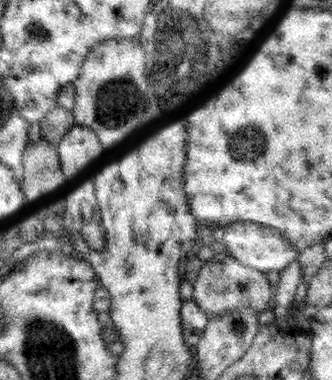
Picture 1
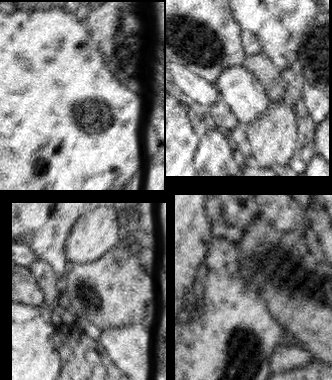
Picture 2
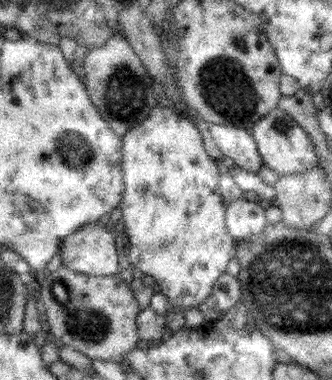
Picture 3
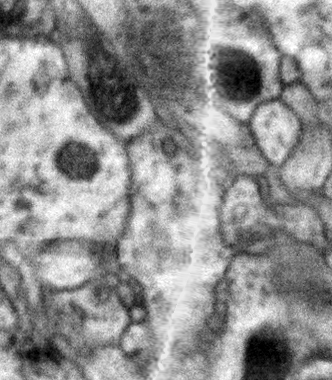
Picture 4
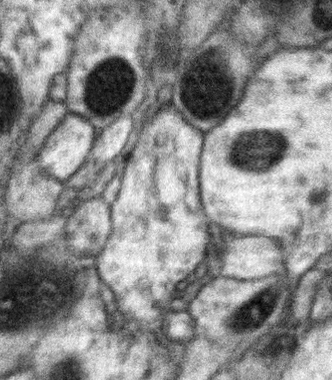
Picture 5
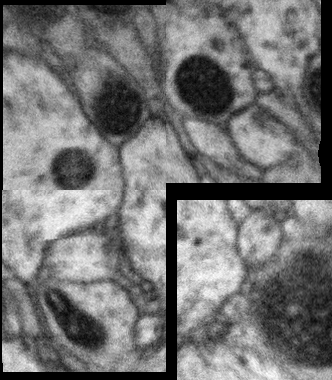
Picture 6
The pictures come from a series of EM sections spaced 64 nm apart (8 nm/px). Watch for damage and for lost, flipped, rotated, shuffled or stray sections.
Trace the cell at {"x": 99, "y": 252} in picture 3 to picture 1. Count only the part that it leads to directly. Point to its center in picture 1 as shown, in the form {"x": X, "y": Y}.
{"x": 256, "y": 245}

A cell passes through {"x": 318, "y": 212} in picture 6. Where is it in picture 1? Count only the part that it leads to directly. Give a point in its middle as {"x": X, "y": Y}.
{"x": 41, "y": 181}

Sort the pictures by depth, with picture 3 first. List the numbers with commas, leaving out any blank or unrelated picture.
3, 6, 5, 2, 4, 1

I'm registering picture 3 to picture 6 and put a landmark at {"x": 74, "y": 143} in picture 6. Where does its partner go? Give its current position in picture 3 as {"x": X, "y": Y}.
{"x": 75, "y": 124}

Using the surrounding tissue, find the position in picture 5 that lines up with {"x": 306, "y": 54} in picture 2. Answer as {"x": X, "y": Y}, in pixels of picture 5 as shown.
{"x": 9, "y": 103}

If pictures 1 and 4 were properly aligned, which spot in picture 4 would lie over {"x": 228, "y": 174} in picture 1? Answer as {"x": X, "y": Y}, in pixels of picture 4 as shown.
{"x": 93, "y": 194}

